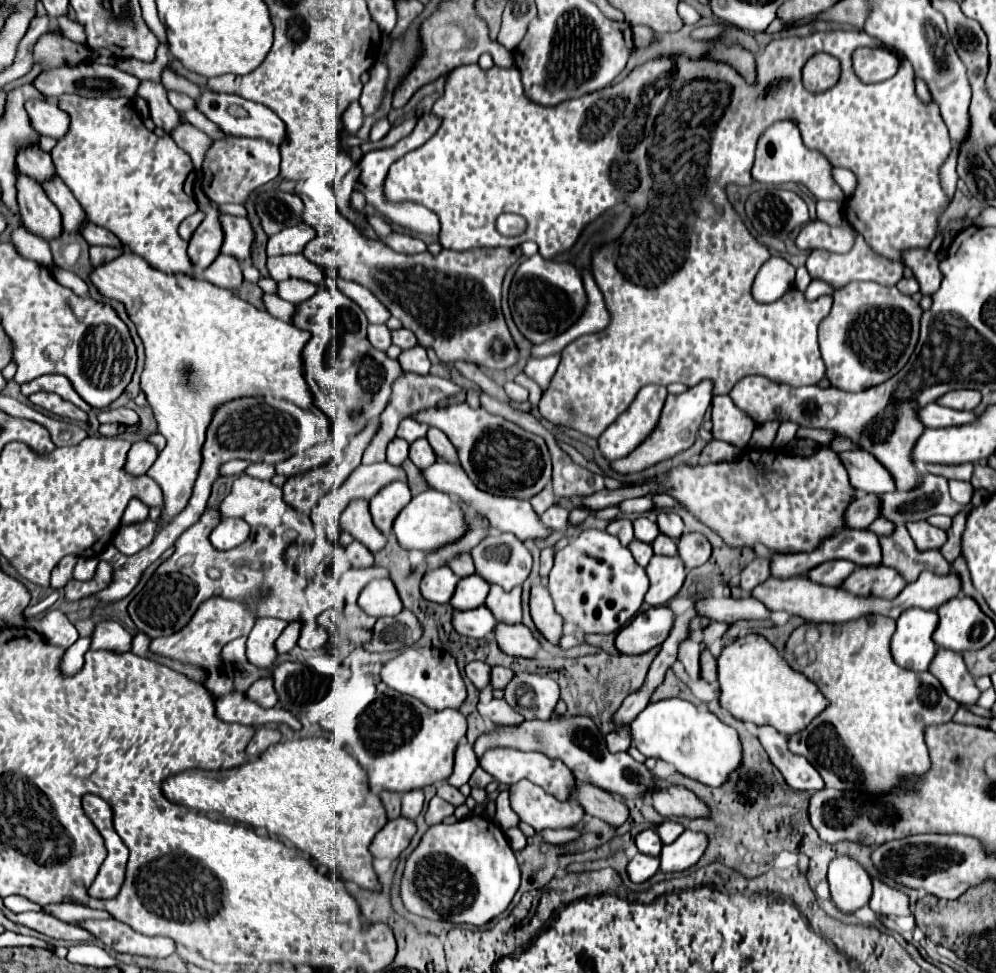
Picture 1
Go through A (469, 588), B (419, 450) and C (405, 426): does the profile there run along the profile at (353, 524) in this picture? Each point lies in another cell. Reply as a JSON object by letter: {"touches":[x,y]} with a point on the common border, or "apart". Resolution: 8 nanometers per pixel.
{"A":"apart","B":"apart","C":"apart"}

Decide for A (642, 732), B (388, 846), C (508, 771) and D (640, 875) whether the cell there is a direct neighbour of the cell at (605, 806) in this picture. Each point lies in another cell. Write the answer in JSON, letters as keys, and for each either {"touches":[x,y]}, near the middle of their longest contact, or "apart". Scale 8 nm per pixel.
{"A":"apart","B":"apart","C":{"touches":[573,791]},"D":"apart"}

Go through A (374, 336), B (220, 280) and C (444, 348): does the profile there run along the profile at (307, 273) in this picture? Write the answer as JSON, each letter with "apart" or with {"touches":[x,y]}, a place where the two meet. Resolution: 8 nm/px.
{"A":"apart","B":"apart","C":{"touches":[314,263]}}

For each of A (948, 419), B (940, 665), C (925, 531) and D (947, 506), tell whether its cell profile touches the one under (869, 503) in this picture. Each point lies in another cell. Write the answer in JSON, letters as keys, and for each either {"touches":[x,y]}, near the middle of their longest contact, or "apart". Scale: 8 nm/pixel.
{"A":"apart","B":"apart","C":"apart","D":{"touches":[880,505]}}

